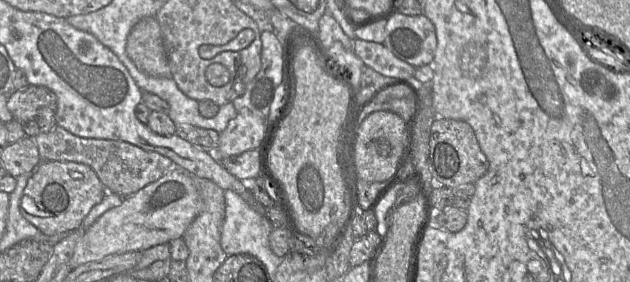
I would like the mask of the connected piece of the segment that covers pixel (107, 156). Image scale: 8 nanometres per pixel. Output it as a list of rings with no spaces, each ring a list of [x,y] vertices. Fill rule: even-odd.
[[[56,125],[49,132],[34,137],[41,161],[63,161],[86,164],[99,177],[107,192],[122,197],[135,194],[140,189],[179,167],[171,159],[157,152],[146,151],[128,142],[110,139],[93,139],[76,136]]]

